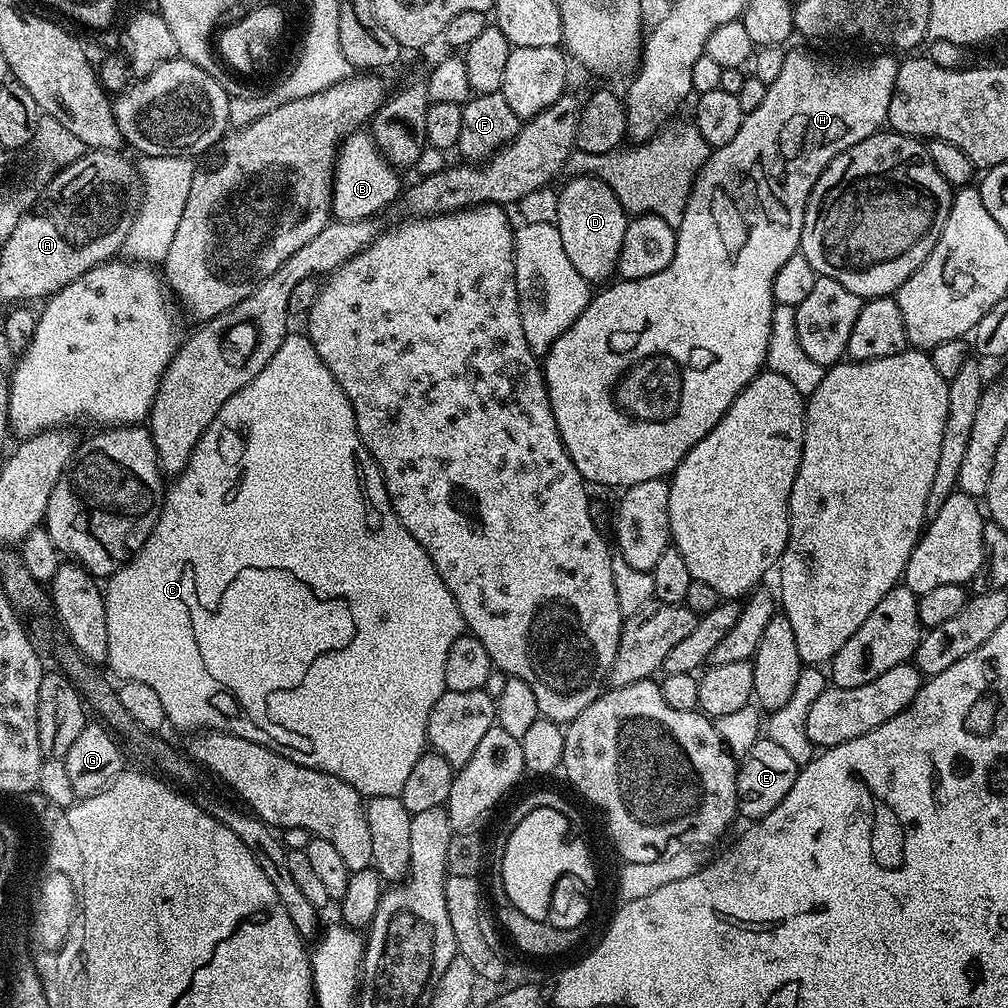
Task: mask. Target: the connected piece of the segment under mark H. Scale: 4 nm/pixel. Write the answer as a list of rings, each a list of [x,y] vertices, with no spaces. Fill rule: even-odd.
[[[789,51],[782,62],[778,78],[774,78],[774,82],[768,85],[766,98],[762,98],[762,106],[745,115],[738,134],[734,134],[730,142],[711,153],[692,183],[692,192],[688,195],[678,225],[676,249],[674,258],[670,258],[670,266],[666,266],[666,270],[658,270],[658,274],[650,274],[650,278],[620,280],[611,288],[604,288],[600,293],[597,291],[591,297],[586,310],[583,310],[577,320],[548,348],[548,352],[542,357],[542,367],[554,422],[560,431],[565,450],[589,485],[605,484],[608,488],[623,490],[638,482],[671,477],[684,455],[702,438],[706,438],[706,434],[710,434],[710,430],[724,417],[726,410],[730,410],[734,398],[738,398],[742,389],[765,367],[774,307],[772,283],[778,270],[782,270],[786,261],[800,251],[806,202],[828,163],[839,152],[850,150],[850,146],[881,131],[888,119],[890,94],[894,94],[894,78],[900,66],[895,55],[876,55],[880,56],[868,56],[865,60],[827,60],[826,57],[815,56],[812,52]]]

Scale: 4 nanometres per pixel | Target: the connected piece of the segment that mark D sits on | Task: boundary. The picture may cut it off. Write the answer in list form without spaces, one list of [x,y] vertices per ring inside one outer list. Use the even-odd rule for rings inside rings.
[[[574,176],[560,192],[556,200],[554,223],[562,236],[563,249],[571,265],[589,282],[604,280],[616,271],[618,250],[622,250],[622,238],[626,238],[626,226],[630,219],[622,202],[610,190],[605,180],[596,176]]]

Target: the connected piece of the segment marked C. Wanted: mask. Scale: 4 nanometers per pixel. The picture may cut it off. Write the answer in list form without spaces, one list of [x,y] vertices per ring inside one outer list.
[[[289,338],[282,342],[282,346],[278,346],[278,354],[274,354],[274,358],[270,358],[270,362],[266,362],[266,366],[262,366],[258,378],[254,378],[254,382],[242,386],[242,390],[238,390],[238,394],[234,394],[234,398],[230,398],[230,402],[226,402],[226,406],[222,406],[222,410],[218,410],[214,422],[210,422],[210,426],[204,431],[198,446],[192,452],[192,457],[188,459],[188,465],[184,467],[184,471],[179,476],[175,477],[173,484],[176,485],[173,488],[171,485],[167,489],[164,505],[160,507],[160,518],[156,521],[156,527],[149,534],[147,542],[137,550],[135,556],[128,563],[122,565],[113,576],[107,577],[106,587],[103,589],[104,605],[106,606],[106,634],[108,635],[107,667],[112,667],[113,674],[120,676],[121,681],[133,680],[152,687],[154,694],[158,694],[158,698],[162,698],[162,710],[166,710],[167,723],[181,728],[182,731],[188,732],[187,734],[196,734],[201,730],[207,730],[246,738],[250,742],[258,742],[262,746],[290,758],[290,762],[325,772],[350,786],[354,786],[354,790],[358,790],[365,798],[399,796],[402,786],[406,786],[406,778],[410,774],[410,770],[414,770],[414,762],[418,762],[418,758],[426,751],[428,744],[426,722],[430,718],[430,710],[434,710],[434,702],[438,702],[438,698],[442,698],[442,694],[446,691],[444,679],[446,678],[448,648],[454,646],[454,642],[459,636],[465,635],[466,629],[460,611],[454,606],[449,606],[452,595],[446,582],[442,582],[438,570],[432,568],[430,554],[426,554],[422,550],[422,546],[416,543],[414,537],[407,535],[406,526],[402,526],[398,514],[388,510],[391,509],[392,503],[384,491],[384,476],[378,471],[376,460],[358,434],[356,415],[342,390],[342,386],[338,386],[334,374],[330,374],[330,370],[322,362],[322,358],[318,358],[318,350],[314,350],[311,340]]]

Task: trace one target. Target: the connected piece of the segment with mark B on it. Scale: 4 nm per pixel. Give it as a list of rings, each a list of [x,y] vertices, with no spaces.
[[[357,130],[344,137],[332,173],[332,216],[338,220],[379,217],[383,208],[397,203],[402,192],[401,173],[380,152],[371,131]]]

